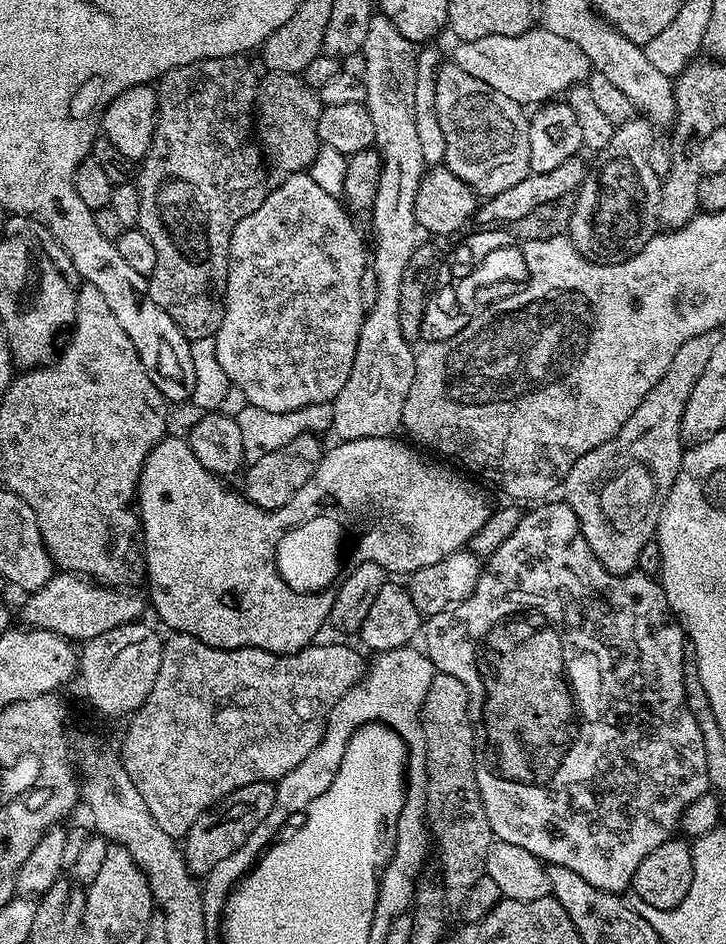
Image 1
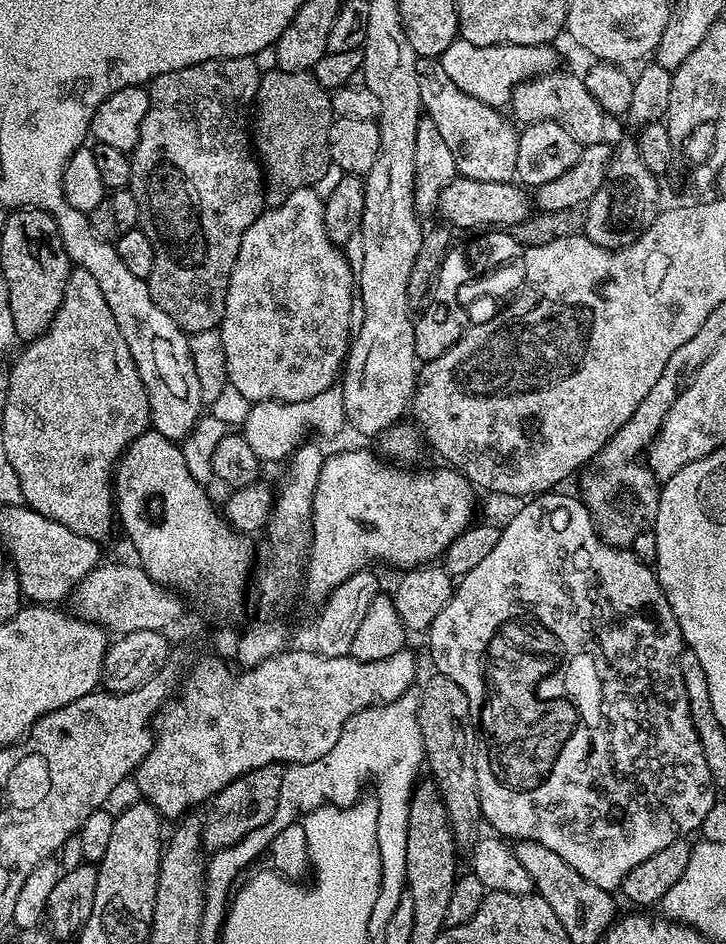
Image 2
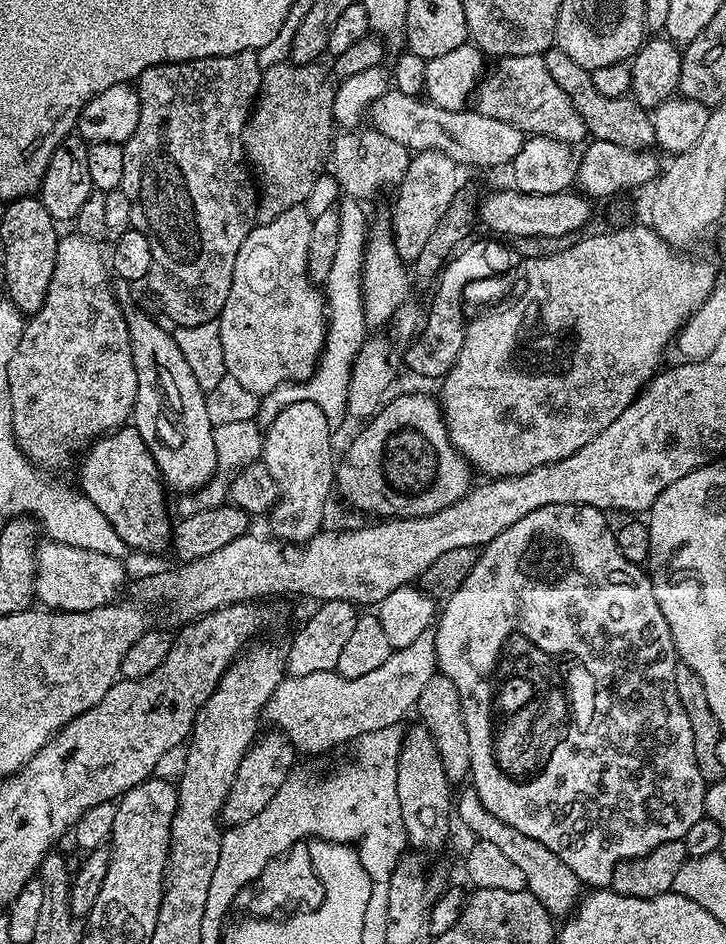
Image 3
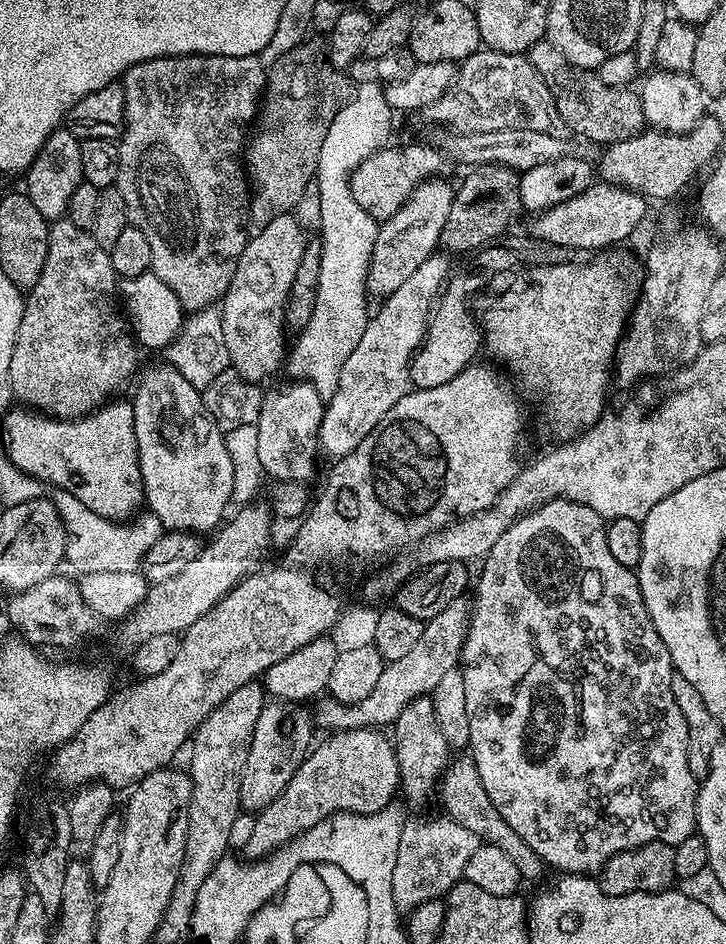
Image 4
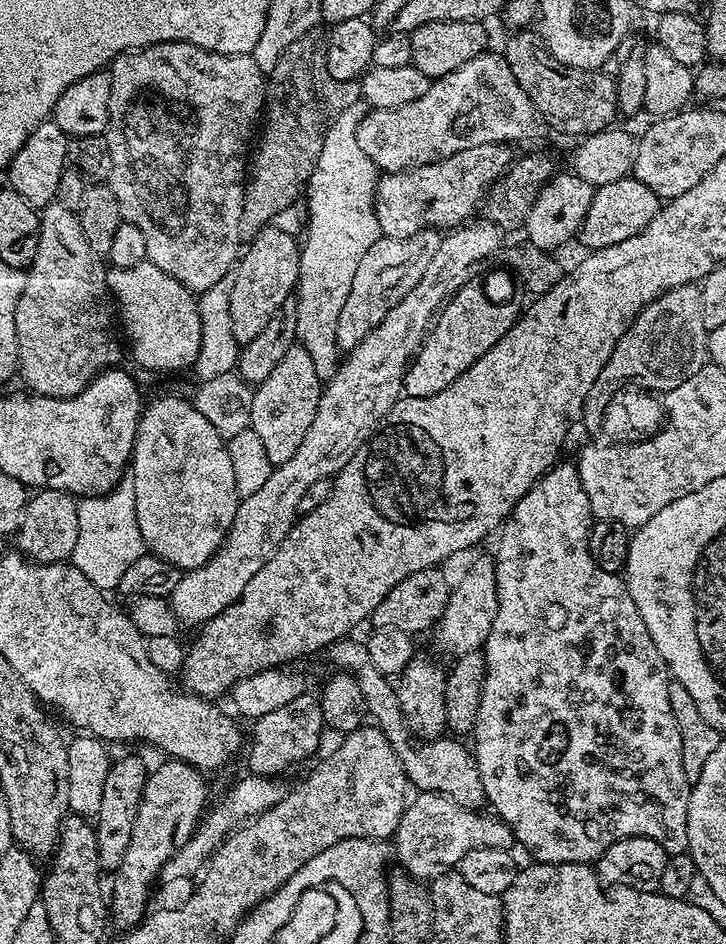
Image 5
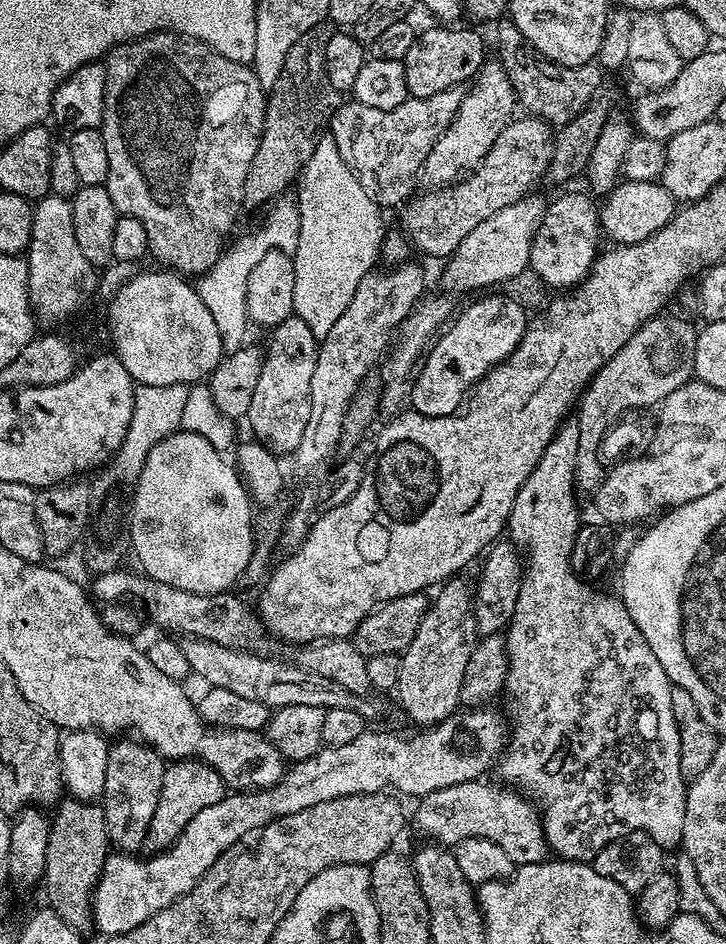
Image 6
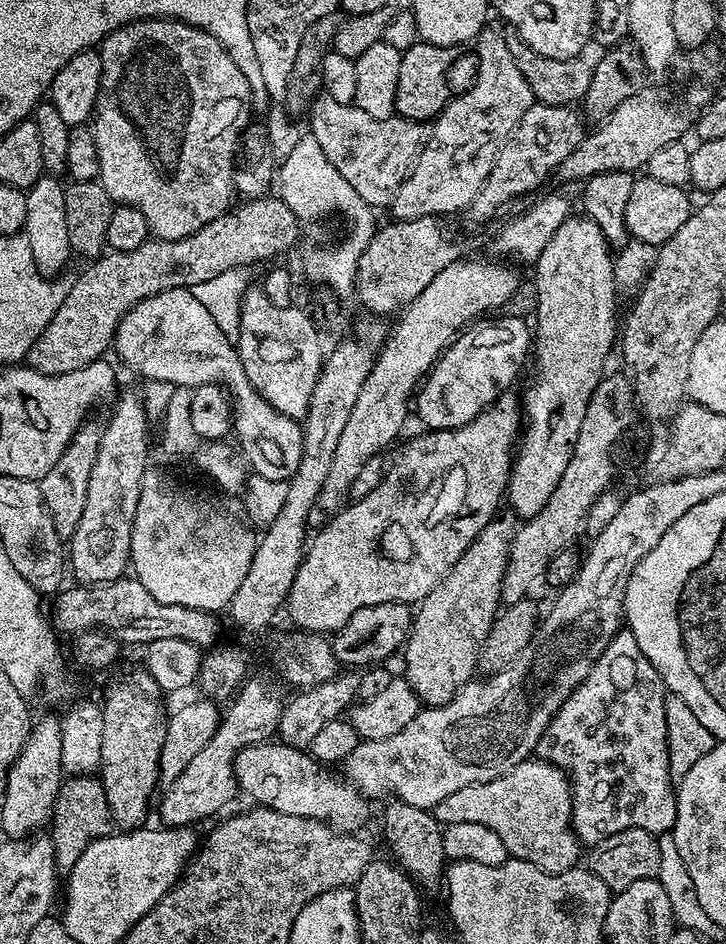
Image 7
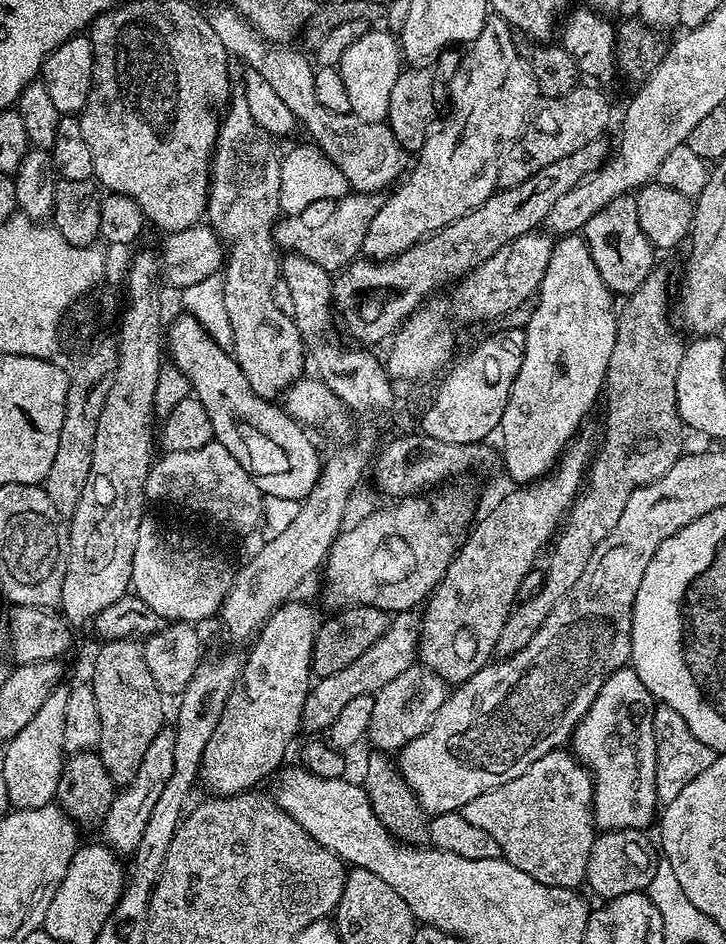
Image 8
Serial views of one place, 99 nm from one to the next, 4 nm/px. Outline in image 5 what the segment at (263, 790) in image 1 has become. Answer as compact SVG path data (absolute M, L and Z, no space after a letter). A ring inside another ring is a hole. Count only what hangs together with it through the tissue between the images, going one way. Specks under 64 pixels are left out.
M305 694L294 698L294 702L286 702L278 710L270 710L262 719L251 725L248 748L248 764L257 776L280 778L287 768L308 760L320 748L320 735L326 732L324 715L320 709L320 701L315 695Z

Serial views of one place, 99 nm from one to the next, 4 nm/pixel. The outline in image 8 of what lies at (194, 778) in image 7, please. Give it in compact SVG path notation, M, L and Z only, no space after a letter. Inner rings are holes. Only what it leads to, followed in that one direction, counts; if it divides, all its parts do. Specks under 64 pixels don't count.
M289 602L280 605L258 629L258 635L251 641L253 644L248 657L243 657L236 688L230 694L222 710L222 718L218 726L214 726L214 734L210 734L210 742L206 742L206 750L202 754L199 779L212 791L209 793L217 797L237 796L239 792L255 789L259 780L266 779L268 775L271 777L285 763L284 755L296 731L299 733L302 728L300 719L310 687L308 676L312 672L312 647L316 641L317 627L318 619L310 605Z

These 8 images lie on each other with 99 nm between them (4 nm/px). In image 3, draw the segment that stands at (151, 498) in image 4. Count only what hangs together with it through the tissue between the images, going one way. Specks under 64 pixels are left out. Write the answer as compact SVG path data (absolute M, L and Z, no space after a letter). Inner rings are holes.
M128 308L124 314L130 334L130 350L134 358L134 370L138 374L138 394L134 402L131 423L142 434L142 442L150 450L160 475L167 487L176 494L191 493L201 489L216 476L218 465L214 446L214 427L206 414L206 393L200 389L186 358L182 358L182 350L178 350L178 342L171 331L167 332L156 320L151 320L140 308Z

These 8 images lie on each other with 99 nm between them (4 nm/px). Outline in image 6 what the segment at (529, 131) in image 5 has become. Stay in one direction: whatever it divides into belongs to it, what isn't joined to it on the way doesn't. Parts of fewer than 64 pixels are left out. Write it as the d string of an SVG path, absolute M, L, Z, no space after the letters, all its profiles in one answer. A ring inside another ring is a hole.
M454 87L450 90L442 90L438 94L430 94L429 96L422 96L419 98L409 98L402 102L402 106L394 106L394 110L390 110L389 112L386 110L374 110L374 106L366 106L365 104L358 104L355 102L349 102L349 104L348 102L344 102L341 103L340 107L337 108L336 112L332 115L330 121L330 138L338 146L338 152L342 154L342 158L346 164L352 168L352 172L358 178L360 185L368 191L370 198L375 204L379 204L381 209L388 210L388 208L396 207L396 209L399 209L401 205L413 195L414 189L412 189L412 187L416 184L415 176L419 177L421 175L424 163L426 162L426 158L430 154L432 147L438 142L440 135L448 129L453 118L456 116L456 112L460 108L460 101L462 99L462 92L460 91L461 89L459 87Z

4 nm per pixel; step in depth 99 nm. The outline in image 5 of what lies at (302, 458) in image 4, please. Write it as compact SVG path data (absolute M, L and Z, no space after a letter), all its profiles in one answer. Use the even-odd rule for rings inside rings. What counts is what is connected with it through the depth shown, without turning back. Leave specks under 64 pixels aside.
M300 342L292 345L268 378L255 385L252 394L251 430L258 434L259 441L266 450L266 458L274 466L290 462L290 458L294 458L302 438L306 438L306 430L310 430L310 422L314 422L321 391L322 381L313 359L307 353L305 345Z

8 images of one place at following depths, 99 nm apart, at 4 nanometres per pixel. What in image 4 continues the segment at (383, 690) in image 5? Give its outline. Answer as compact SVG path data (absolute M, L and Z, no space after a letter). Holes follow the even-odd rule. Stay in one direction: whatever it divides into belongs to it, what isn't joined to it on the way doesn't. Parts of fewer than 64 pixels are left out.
M471 755L457 756L460 757L457 760L455 757L444 769L444 776L438 785L438 797L440 796L441 802L444 803L443 815L458 822L458 826L466 826L466 830L471 830L483 843L493 844L498 846L498 850L503 850L514 862L514 866L518 866L525 881L538 879L546 872L544 861L538 854L534 854L534 850L530 850L530 846L526 846L526 842L522 842L522 838L518 838L518 834L514 834L502 814L498 814L494 802L490 802L490 794L486 794L486 786L482 786L482 778L478 778L478 766L472 761Z

